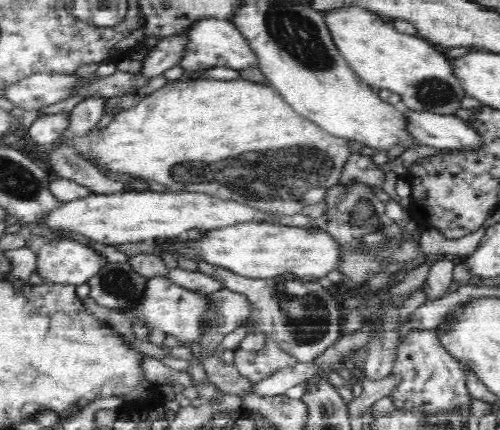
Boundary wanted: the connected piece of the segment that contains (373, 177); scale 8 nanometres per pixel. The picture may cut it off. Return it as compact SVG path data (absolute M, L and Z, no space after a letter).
M361 152L350 153L342 166L338 184L346 185L353 181L362 181L375 186L383 182L383 175L383 170L378 168L370 156L363 155Z

